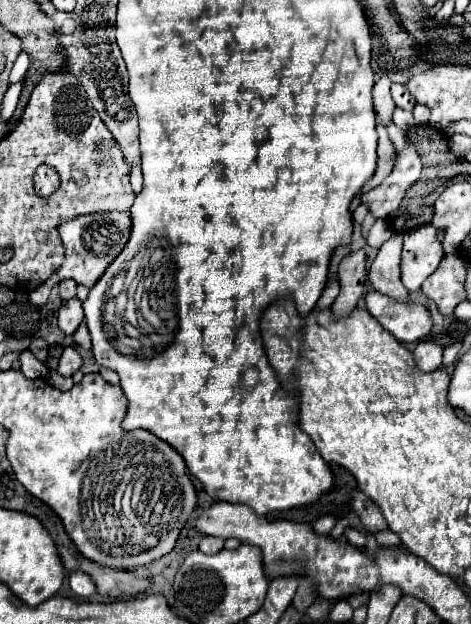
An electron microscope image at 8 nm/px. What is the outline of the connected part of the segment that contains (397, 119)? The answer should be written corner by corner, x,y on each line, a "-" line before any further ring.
394,109
394,115
392,115
392,121
400,127
400,129
410,129
412,125
414,125
414,117
412,117
412,113
408,113
408,111
404,111
404,109

